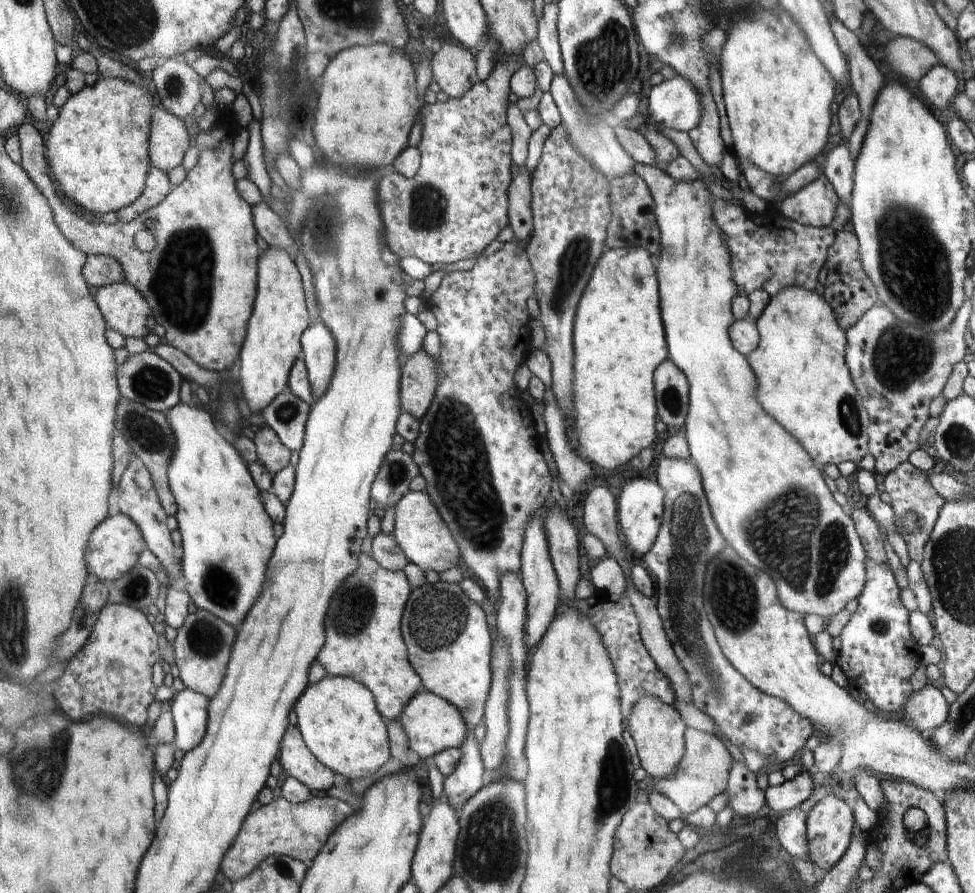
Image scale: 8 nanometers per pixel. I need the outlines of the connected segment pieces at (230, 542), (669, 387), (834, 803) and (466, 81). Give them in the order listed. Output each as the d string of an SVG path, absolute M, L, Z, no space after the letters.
M178 403L165 412L170 426L175 432L173 458L167 471L169 487L177 499L178 530L181 532L182 568L188 584L187 593L198 609L207 610L215 617L226 621L240 630L248 610L256 602L262 580L266 574L266 564L274 552L273 519L264 510L258 488L252 482L248 466L242 462L240 454L228 444L214 428L210 416L196 405Z
M664 360L653 374L658 418L669 430L685 425L689 410L689 383L686 374L672 360Z
M833 793L818 800L807 813L806 836L809 860L822 873L829 871L843 856L849 847L855 820L851 804L838 799Z
M446 42L433 55L430 60L433 79L450 98L464 96L474 82L479 82L476 78L476 60L466 48Z

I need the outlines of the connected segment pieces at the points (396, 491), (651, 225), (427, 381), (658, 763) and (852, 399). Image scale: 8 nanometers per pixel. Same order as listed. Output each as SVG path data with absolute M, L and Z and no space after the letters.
M390 451L373 484L373 499L378 512L396 506L401 496L408 494L410 482L420 475L413 456L404 451Z
M628 172L624 176L612 178L610 183L610 212L612 216L608 226L608 239L605 241L605 250L619 248L642 247L649 249L656 262L662 256L661 229L657 222L657 213L654 212L653 193L650 186L636 173Z
M424 350L406 361L401 380L402 414L421 420L430 408L440 383L434 361Z
M642 696L634 706L634 712L628 717L630 721L628 735L635 747L637 765L646 770L649 781L670 779L682 764L685 756L685 738L682 738L682 734L685 734L688 728L681 717L681 713L674 705L664 704L660 699L651 696Z
M790 286L773 298L766 312L754 321L761 341L758 348L746 356L757 376L758 402L766 414L776 418L778 424L802 444L818 468L838 465L844 460L862 461L868 454L868 416L846 366L846 334L830 304L820 294L798 286Z

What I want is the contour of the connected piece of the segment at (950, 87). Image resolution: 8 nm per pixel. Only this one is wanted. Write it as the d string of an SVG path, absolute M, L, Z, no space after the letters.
M940 63L920 80L919 89L931 104L951 109L952 98L958 93L959 78L948 65Z

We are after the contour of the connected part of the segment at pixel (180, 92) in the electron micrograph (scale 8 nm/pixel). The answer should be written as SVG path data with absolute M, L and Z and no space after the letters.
M183 57L176 59L165 59L160 61L157 68L153 70L152 80L156 86L156 92L160 96L162 106L176 117L191 119L194 107L200 102L200 86L198 85L198 74Z

